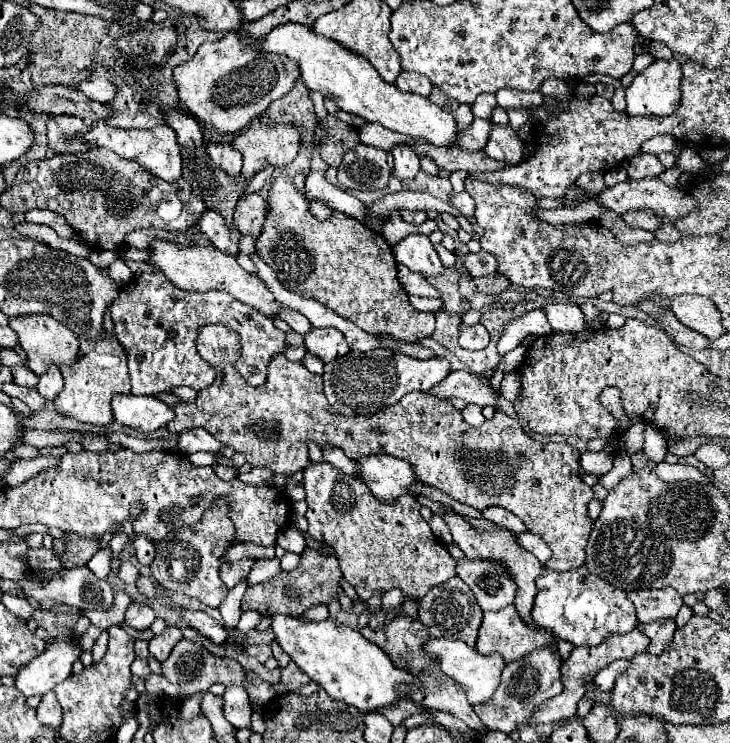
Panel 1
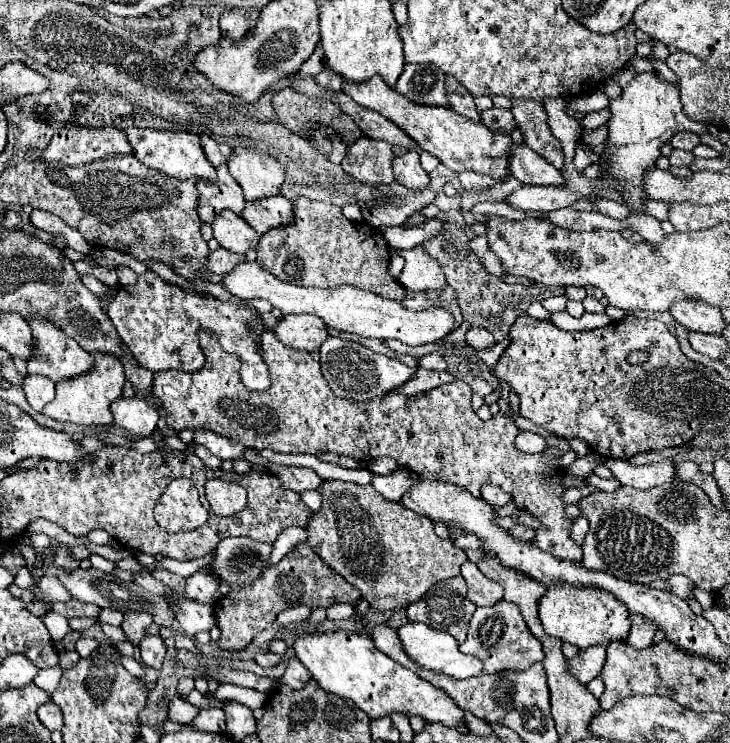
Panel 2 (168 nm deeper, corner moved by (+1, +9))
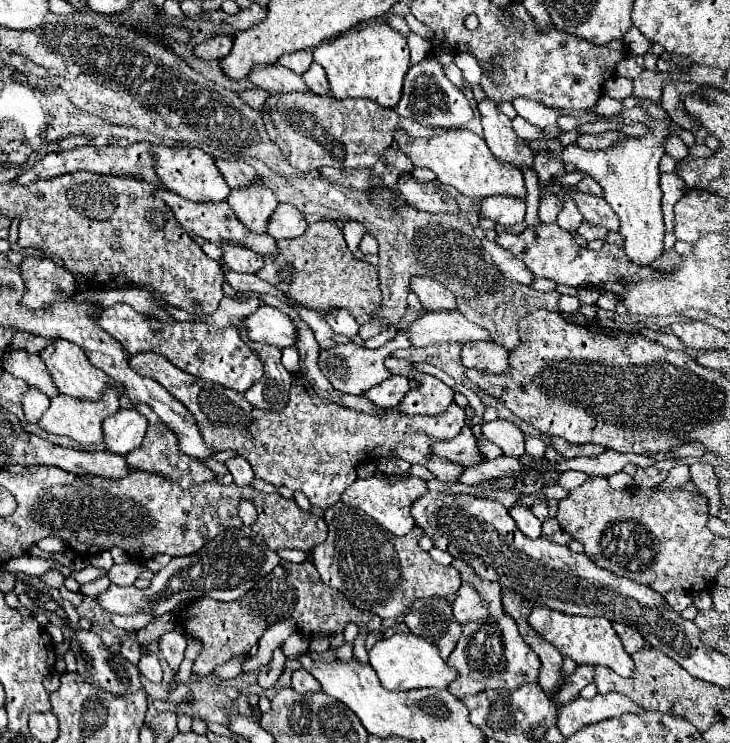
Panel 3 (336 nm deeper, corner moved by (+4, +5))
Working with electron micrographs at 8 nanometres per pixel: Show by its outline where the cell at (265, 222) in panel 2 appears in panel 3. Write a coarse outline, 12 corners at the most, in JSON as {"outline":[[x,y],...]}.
{"outline":[[279,205],[269,221],[275,239],[299,237],[305,215],[293,205]]}

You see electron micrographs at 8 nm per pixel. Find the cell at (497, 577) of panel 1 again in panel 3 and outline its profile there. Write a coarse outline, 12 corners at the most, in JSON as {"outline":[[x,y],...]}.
{"outline":[[461,585],[453,617],[465,625],[489,615],[481,595]]}

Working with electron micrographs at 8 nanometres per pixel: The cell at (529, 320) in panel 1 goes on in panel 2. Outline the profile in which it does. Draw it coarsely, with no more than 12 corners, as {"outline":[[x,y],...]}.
{"outline":[[566,295],[542,301],[550,313],[564,311]]}

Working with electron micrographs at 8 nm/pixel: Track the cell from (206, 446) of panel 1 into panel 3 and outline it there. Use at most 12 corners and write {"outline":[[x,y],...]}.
{"outline":[[243,457],[225,461],[235,485],[251,487],[255,475]]}

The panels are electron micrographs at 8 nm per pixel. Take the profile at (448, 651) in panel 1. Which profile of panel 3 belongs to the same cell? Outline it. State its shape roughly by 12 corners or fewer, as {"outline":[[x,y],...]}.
{"outline":[[413,633],[379,639],[369,665],[387,691],[447,689],[457,673]]}

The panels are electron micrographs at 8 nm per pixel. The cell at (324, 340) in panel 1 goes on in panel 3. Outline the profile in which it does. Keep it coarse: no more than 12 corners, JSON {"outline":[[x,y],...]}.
{"outline":[[265,303],[245,317],[251,341],[295,345],[295,325]]}

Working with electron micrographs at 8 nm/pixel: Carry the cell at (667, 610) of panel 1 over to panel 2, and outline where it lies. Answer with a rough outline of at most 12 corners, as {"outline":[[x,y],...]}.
{"outline":[[676,575],[650,587],[670,591],[680,599],[692,593],[690,579]]}

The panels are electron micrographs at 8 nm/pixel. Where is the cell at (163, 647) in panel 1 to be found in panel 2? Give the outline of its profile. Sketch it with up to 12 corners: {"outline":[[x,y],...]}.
{"outline":[[146,635],[140,641],[142,663],[162,667],[164,639]]}

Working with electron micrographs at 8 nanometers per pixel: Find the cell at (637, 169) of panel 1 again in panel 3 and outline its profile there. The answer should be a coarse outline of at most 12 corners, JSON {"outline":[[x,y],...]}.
{"outline":[[675,173],[661,175],[665,231],[673,231],[673,205],[685,193]]}

